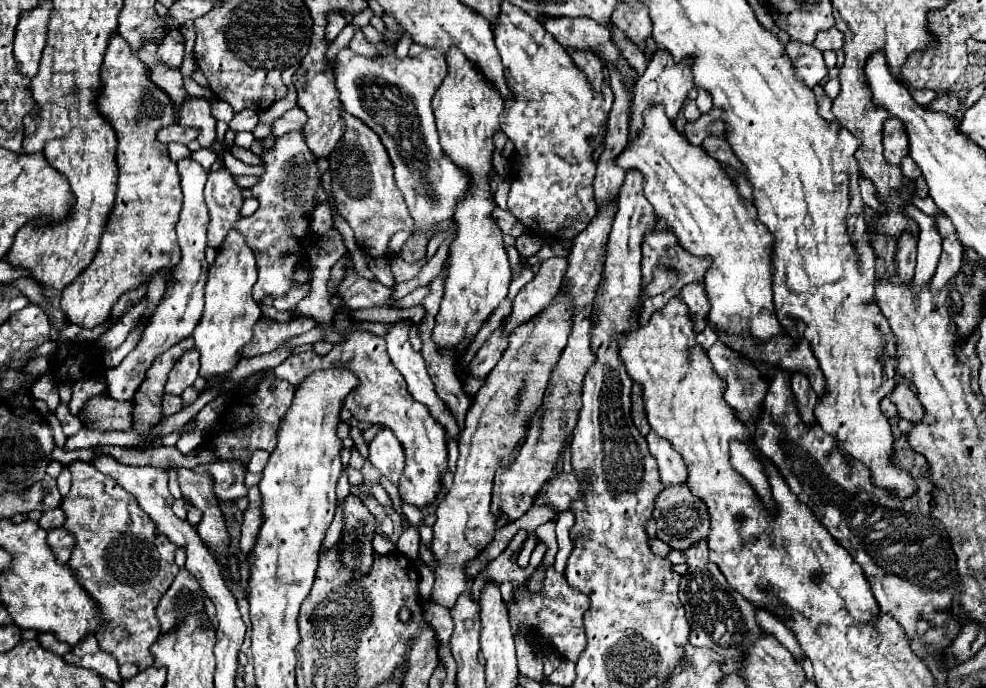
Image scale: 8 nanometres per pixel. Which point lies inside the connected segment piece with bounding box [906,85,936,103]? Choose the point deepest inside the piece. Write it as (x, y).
(921, 95)

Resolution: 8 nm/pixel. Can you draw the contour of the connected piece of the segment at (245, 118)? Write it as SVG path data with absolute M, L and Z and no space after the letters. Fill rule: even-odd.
M244 109L242 113L236 113L236 117L230 123L230 129L234 131L254 131L258 123L258 115L252 109Z

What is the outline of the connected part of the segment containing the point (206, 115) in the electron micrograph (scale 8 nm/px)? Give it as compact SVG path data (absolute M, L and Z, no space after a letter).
M188 97L186 105L180 111L180 125L198 129L198 143L200 147L212 149L218 141L216 137L216 119L210 115L210 105L206 99Z

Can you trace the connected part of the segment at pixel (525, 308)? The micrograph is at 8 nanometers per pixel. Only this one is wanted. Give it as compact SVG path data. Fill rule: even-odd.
M552 257L542 261L536 277L526 283L514 297L512 313L506 317L504 323L506 331L516 329L520 323L528 321L528 317L534 317L534 313L540 313L552 301L556 291L562 287L566 263L568 261L564 257Z

